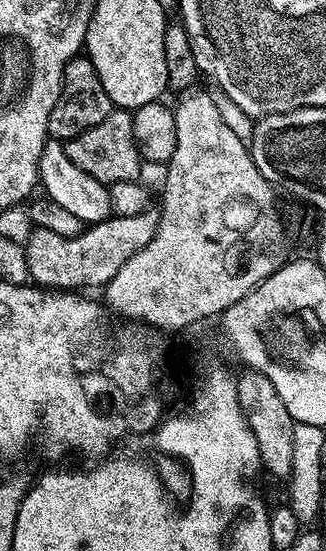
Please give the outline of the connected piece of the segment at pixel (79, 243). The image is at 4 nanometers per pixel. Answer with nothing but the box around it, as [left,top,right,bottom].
[24,208,159,292]

